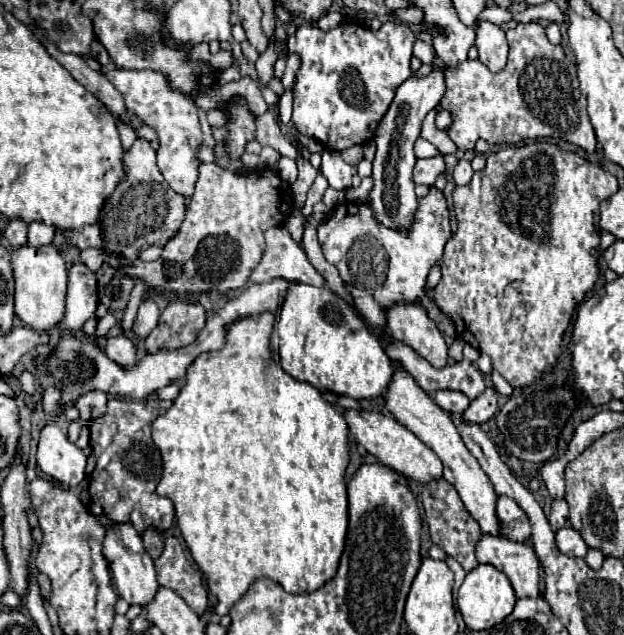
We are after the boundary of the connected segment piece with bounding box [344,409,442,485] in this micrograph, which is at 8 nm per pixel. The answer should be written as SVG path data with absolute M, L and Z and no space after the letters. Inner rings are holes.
M348 409L348 411L344 411L344 419L350 427L350 433L356 437L356 441L360 445L364 445L364 449L370 455L374 455L382 465L386 465L386 467L394 469L396 473L404 475L406 479L412 479L422 485L430 483L432 479L442 479L442 461L438 459L438 455L434 455L434 451L430 447L426 447L410 429L400 425L394 417L374 413L374 411Z

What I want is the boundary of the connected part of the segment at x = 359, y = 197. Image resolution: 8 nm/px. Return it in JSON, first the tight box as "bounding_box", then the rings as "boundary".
{"bounding_box":[345,176,372,203],"boundary":[[[372,176],[365,177],[359,187],[351,187],[345,191],[346,200],[354,203],[366,202],[370,189],[372,188]]]}

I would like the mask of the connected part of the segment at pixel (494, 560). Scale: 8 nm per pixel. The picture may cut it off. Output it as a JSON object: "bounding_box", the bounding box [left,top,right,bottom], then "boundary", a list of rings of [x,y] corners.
{"bounding_box":[476,535,540,597],"boundary":[[[482,535],[480,541],[476,543],[476,559],[478,563],[490,563],[496,569],[504,571],[518,597],[538,597],[540,595],[538,593],[538,559],[534,555],[534,549],[528,543],[508,541],[506,537]]]}

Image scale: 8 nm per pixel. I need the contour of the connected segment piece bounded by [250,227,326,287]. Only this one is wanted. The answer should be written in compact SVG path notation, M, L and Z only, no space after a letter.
M272 227L266 231L266 251L254 267L250 281L268 283L270 279L288 279L292 283L310 283L314 287L324 287L326 281L310 265L302 247L290 237L284 227Z

